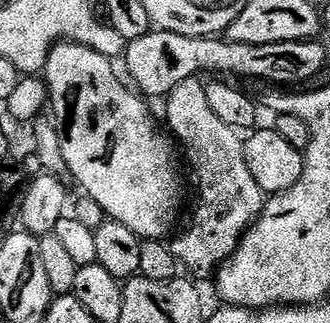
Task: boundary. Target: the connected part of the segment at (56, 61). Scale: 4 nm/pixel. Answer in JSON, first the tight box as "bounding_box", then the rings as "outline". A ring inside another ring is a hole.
{"bounding_box":[42,42,180,240],"outline":[[[59,42],[49,50],[42,79],[47,95],[56,99],[56,109],[50,116],[60,131],[67,175],[73,176],[87,196],[102,206],[107,219],[122,222],[122,226],[134,230],[134,234],[143,239],[164,240],[173,235],[172,227],[180,216],[180,172],[172,153],[173,141],[161,125],[161,129],[156,125],[151,110],[143,104],[145,101],[123,79],[116,77],[112,66],[111,59],[80,43]]]}

